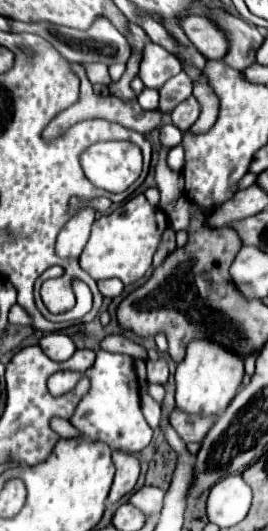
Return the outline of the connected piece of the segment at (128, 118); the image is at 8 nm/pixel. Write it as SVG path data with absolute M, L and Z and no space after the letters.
M79 65L79 79L81 79L81 101L79 101L77 105L73 105L73 107L65 109L65 113L61 113L61 117L57 117L57 119L53 121L53 125L45 131L45 137L57 137L57 133L65 131L69 125L73 125L73 123L77 123L77 121L83 121L83 117L105 117L105 119L109 119L109 121L117 121L117 123L125 125L127 129L133 129L133 131L139 131L139 133L149 133L149 131L161 127L161 125L167 121L165 117L169 117L169 113L165 113L165 111L161 111L161 109L143 111L137 101L127 101L127 103L125 103L125 101L121 101L121 99L115 97L115 95L113 95L113 97L97 97L97 95L91 91L91 83L89 83L85 71L81 69L81 65Z

